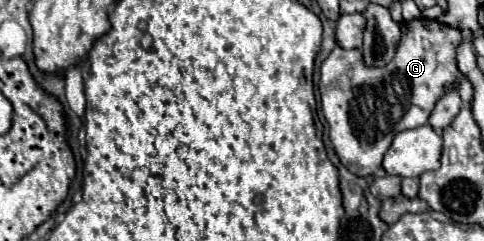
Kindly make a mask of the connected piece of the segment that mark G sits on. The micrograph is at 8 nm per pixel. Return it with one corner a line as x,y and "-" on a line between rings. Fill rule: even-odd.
415,19
415,21
403,21
401,23
401,41
395,57
391,63
385,67
369,67
363,61
361,49
343,49
335,47
331,55
323,61
321,65
321,81
319,81
319,91
321,91
321,107
323,115
329,123
329,137
335,145
335,151
347,169
359,177
373,175
377,167
381,167
381,159
385,151
389,149
393,137
399,131
405,129
415,129
419,125
425,125
435,101
445,93
445,87
449,83
459,83
461,73
455,63
455,45
461,41
461,31
453,29
449,25
443,25
437,20

